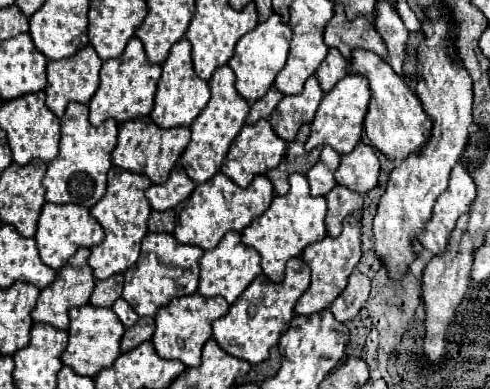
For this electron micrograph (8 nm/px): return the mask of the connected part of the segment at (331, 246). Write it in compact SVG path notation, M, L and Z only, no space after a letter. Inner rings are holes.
M352 214L352 216L346 216L344 230L338 238L326 236L324 240L306 246L306 250L302 252L302 260L312 270L312 284L310 284L308 292L302 294L302 298L298 300L298 304L294 308L298 314L308 316L308 314L328 308L334 302L334 298L346 288L348 276L352 274L352 270L356 268L356 264L360 260L360 246L362 246L360 238L362 238L362 226L360 226L360 220L356 218L356 214Z

